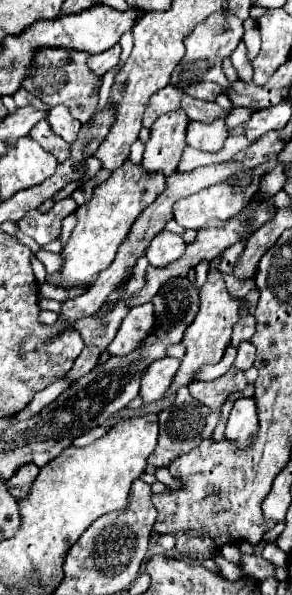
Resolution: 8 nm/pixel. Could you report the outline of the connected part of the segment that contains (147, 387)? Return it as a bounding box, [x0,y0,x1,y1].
[141,358,179,402]

